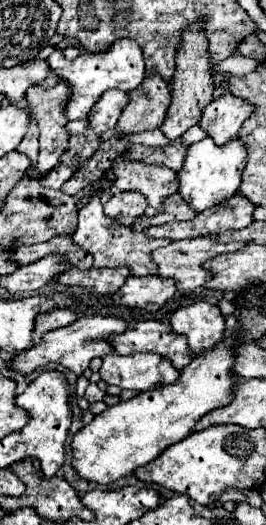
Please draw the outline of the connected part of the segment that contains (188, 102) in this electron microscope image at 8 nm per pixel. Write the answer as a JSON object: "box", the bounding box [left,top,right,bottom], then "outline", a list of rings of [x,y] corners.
{"box":[159,28,213,140],"outline":[[[189,28],[189,32],[185,32],[183,38],[185,38],[185,44],[181,44],[181,48],[177,52],[177,70],[171,80],[171,106],[167,110],[165,122],[159,128],[159,130],[163,130],[163,134],[169,140],[181,138],[191,126],[195,126],[201,118],[203,108],[213,100],[211,66],[205,60],[205,40],[207,38],[201,36],[201,32],[197,32],[197,28]]]}

